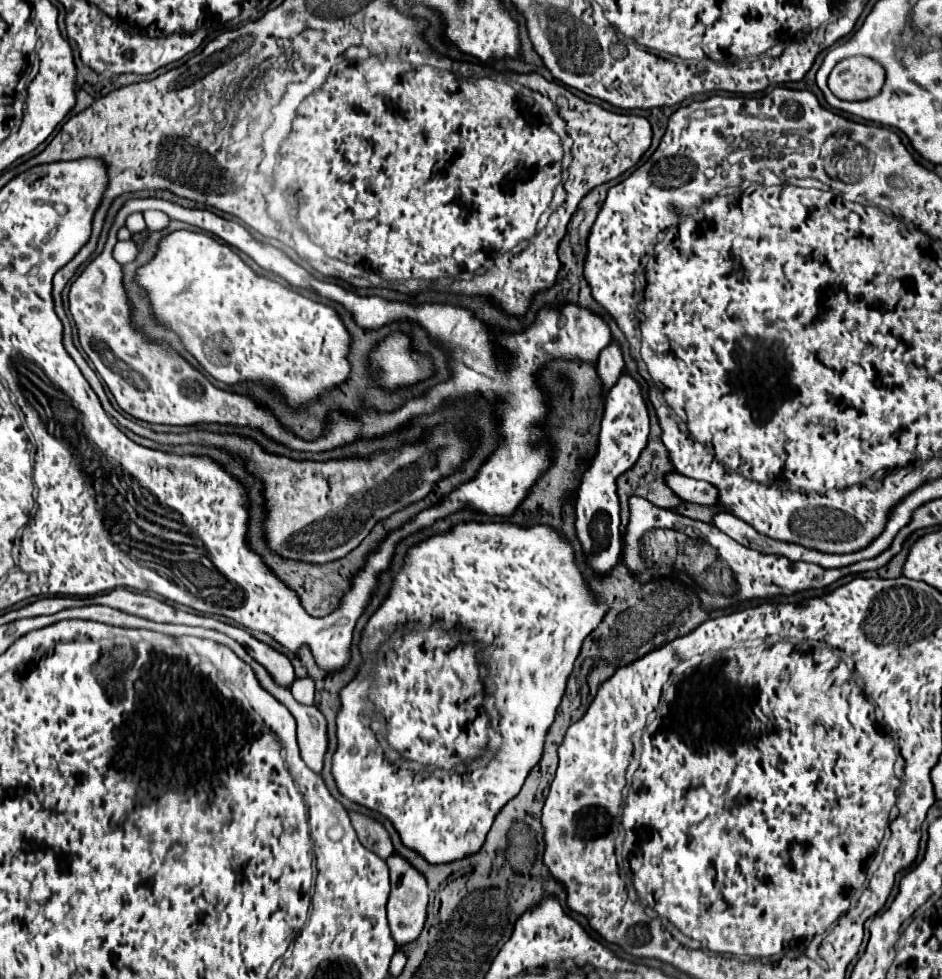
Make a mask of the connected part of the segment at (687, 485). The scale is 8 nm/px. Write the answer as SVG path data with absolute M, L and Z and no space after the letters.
M668 472L664 476L666 484L670 486L670 490L682 498L682 500L688 500L688 502L696 502L696 504L706 504L706 506L712 506L716 504L716 488L712 488L712 484L708 482L702 482L702 480L694 480L694 478L688 478L684 474L678 474L678 472Z

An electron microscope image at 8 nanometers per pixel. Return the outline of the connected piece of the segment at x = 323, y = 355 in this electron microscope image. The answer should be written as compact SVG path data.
M178 230L168 234L156 256L138 270L138 282L148 290L158 320L182 338L186 350L216 380L228 384L242 380L272 384L278 392L284 392L294 408L298 408L300 404L318 398L328 386L344 382L350 372L346 360L350 334L330 306L304 298L270 278L254 274L254 270L246 266L230 246L220 244L204 232Z

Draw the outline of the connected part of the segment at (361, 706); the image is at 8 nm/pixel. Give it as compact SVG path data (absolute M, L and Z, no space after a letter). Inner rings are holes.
M494 522L454 526L450 532L408 550L406 566L396 574L390 596L370 618L362 634L364 644L368 644L372 652L378 648L376 634L392 636L396 630L406 630L404 638L392 642L394 652L390 652L388 646L380 646L382 652L378 650L378 664L374 666L378 684L372 688L372 700L376 700L380 712L376 720L368 714L374 712L374 704L364 700L364 692L352 694L352 686L358 684L348 684L342 690L342 708L340 718L336 720L338 750L332 758L336 768L332 768L332 774L338 790L348 800L386 816L398 830L404 846L420 852L430 864L444 864L478 852L496 814L520 792L522 782L526 780L524 768L530 772L542 756L544 734L554 722L582 640L606 614L606 606L596 602L594 594L586 588L572 556L572 546L560 532L548 526L520 528L516 524ZM476 652L480 652L486 670L482 682L488 694L494 696L498 708L498 718L492 720L492 726L500 734L502 744L488 766L472 772L450 772L452 764L478 758L480 750L488 744L488 720L480 720L484 714L478 714L482 700ZM378 720L386 720L388 728ZM386 748L390 748L392 756L384 752ZM398 752L410 762L422 764L418 770L424 768L424 774L396 766L396 762L404 764L404 758Z

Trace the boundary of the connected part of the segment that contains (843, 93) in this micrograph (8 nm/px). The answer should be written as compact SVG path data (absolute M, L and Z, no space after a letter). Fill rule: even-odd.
M848 58L836 64L828 76L828 88L840 100L866 100L880 92L884 68L868 58Z

